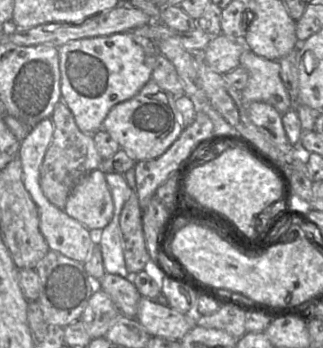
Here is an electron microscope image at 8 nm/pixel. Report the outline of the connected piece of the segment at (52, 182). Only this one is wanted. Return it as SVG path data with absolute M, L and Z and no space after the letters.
M63 100L56 104L50 118L54 124L54 133L41 164L40 185L47 199L58 208L64 209L77 182L89 172L98 169L104 159L96 148L93 134L85 134L78 128L73 113Z

